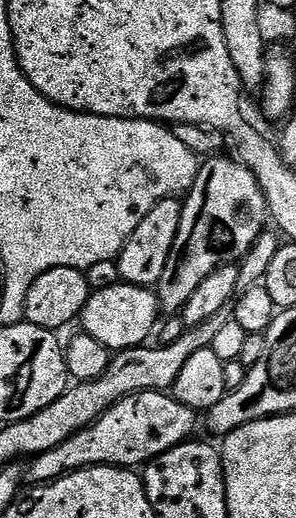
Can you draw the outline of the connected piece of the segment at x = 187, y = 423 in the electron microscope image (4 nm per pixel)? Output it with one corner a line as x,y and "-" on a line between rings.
140,391
125,395
118,403
111,404
91,426
67,437
63,445
55,445
55,449
36,456
27,467
28,482
33,485
52,483
54,479
70,475
72,471
82,471
85,467
140,468
180,443
192,440
197,419
198,412
180,403
172,394

